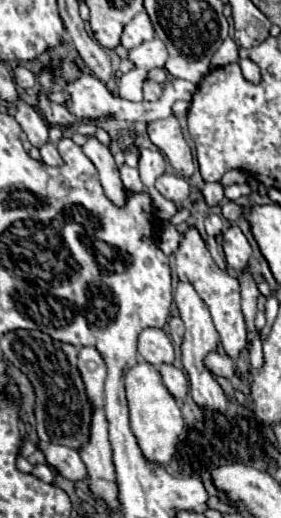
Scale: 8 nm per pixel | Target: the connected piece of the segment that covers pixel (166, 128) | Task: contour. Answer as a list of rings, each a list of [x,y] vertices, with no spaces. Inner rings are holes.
[[[176,117],[150,123],[148,135],[150,141],[168,157],[170,165],[176,169],[178,175],[190,177],[194,173],[194,157],[186,139],[182,137],[182,129]]]

